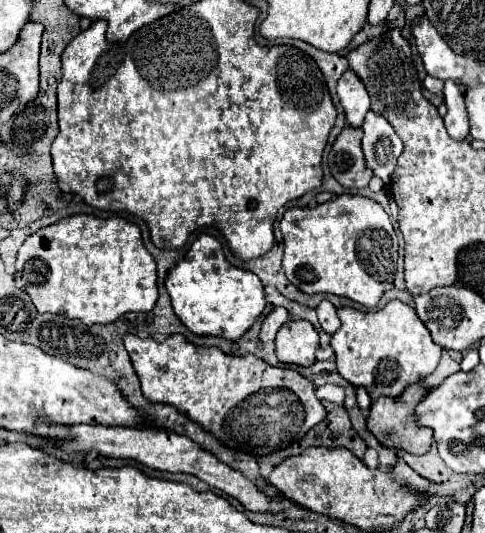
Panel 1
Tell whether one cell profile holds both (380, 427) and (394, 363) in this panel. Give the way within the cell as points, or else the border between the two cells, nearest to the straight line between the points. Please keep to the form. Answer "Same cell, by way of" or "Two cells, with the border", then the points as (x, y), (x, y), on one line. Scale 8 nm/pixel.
Two cells, with the border (373, 401), (378, 400), (378, 398), (381, 397), (389, 399), (399, 398), (402, 395), (402, 392), (408, 386), (419, 383)

